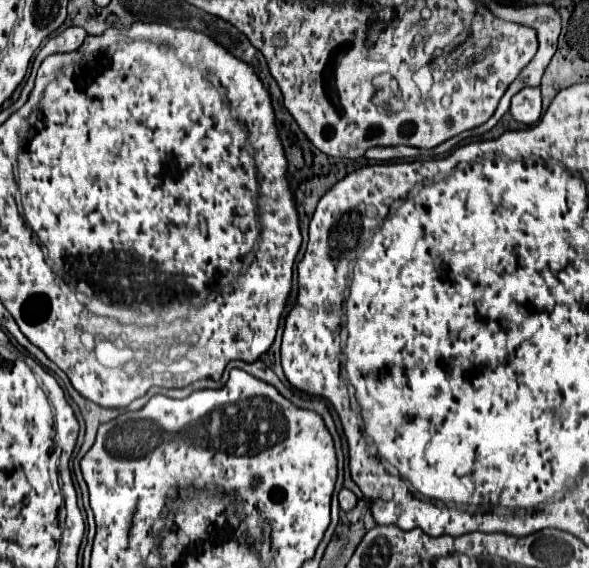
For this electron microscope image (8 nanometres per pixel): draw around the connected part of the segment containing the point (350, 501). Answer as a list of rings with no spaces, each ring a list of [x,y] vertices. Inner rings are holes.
[[[342,488],[340,490],[340,494],[338,494],[338,500],[340,500],[340,508],[344,510],[344,512],[350,512],[352,508],[356,508],[356,496],[348,490],[348,488]]]

